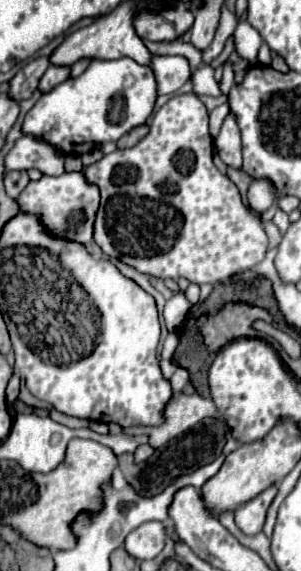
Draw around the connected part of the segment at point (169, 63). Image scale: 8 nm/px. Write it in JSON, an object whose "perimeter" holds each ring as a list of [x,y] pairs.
{"perimeter":[[[163,55],[163,57],[153,57],[151,69],[157,79],[157,91],[159,95],[173,93],[177,91],[189,77],[191,77],[191,67],[189,61],[181,55]]]}

